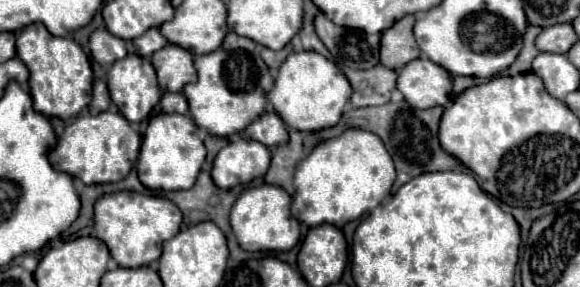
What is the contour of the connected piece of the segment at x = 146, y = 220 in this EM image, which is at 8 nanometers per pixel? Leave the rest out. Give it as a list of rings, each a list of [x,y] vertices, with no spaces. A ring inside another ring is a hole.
[[[139,192],[105,194],[95,204],[95,236],[103,240],[121,268],[141,268],[159,260],[165,240],[171,240],[181,226],[181,210],[167,198]]]

